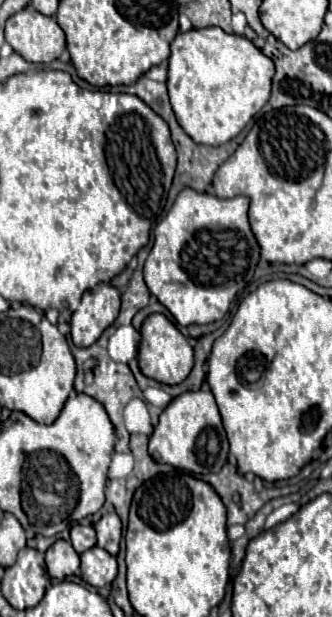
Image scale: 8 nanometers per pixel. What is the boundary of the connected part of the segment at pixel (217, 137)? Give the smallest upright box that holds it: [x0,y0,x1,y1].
[166,27,274,147]

